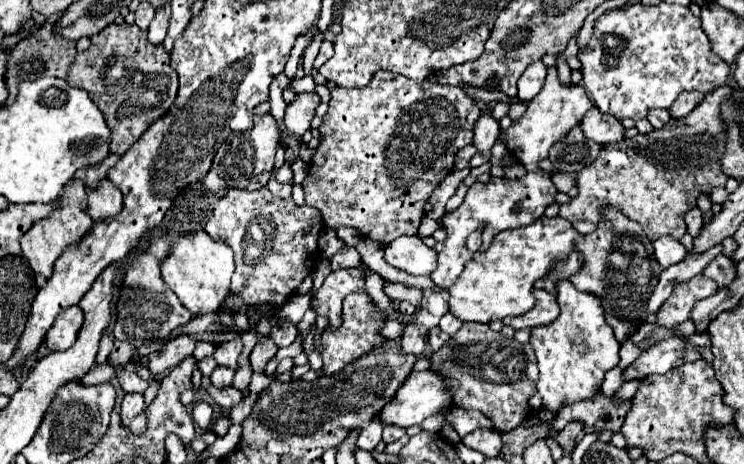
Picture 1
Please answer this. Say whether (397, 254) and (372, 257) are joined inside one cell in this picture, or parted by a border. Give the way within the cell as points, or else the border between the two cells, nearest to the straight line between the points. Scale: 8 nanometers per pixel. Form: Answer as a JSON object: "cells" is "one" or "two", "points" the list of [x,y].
{"cells":"two","points":[[384,246],[384,260],[387,261],[389,265],[392,265],[394,268],[406,271],[407,273],[410,273],[414,276],[429,276]]}

